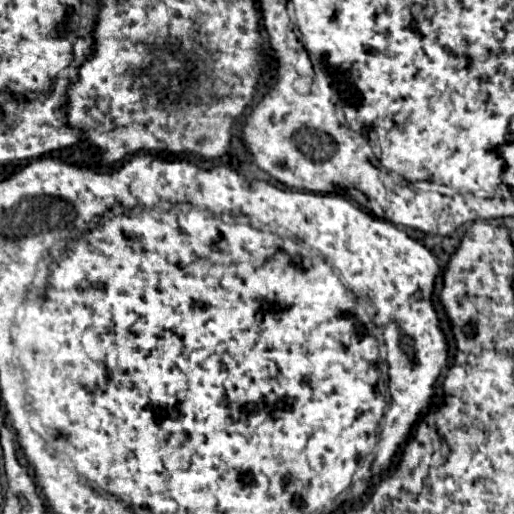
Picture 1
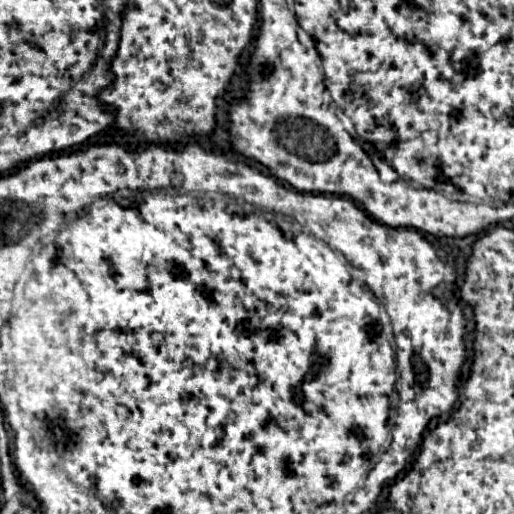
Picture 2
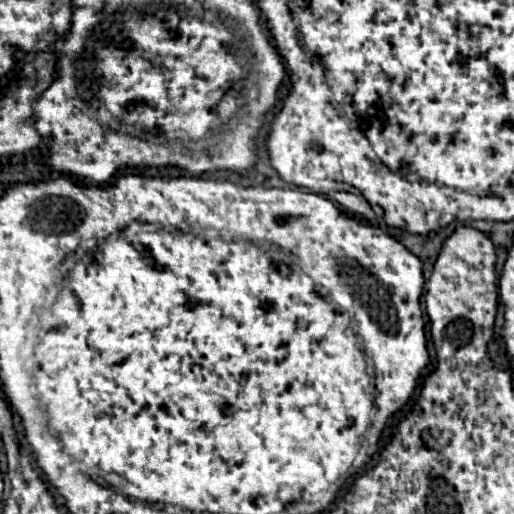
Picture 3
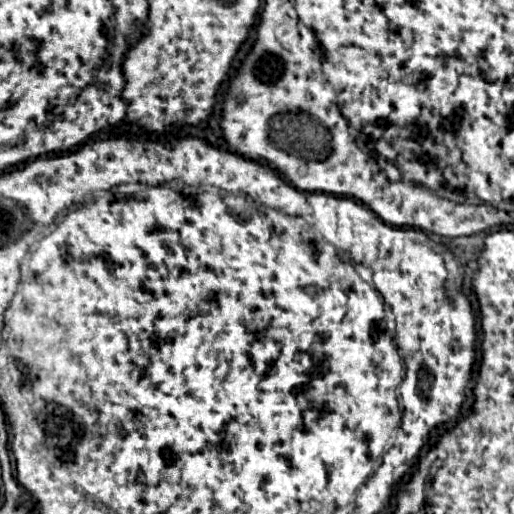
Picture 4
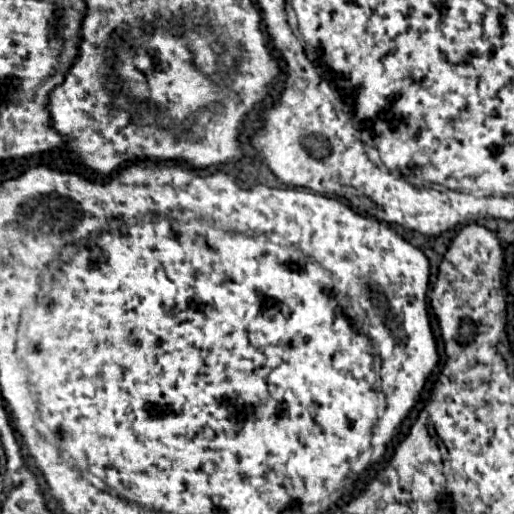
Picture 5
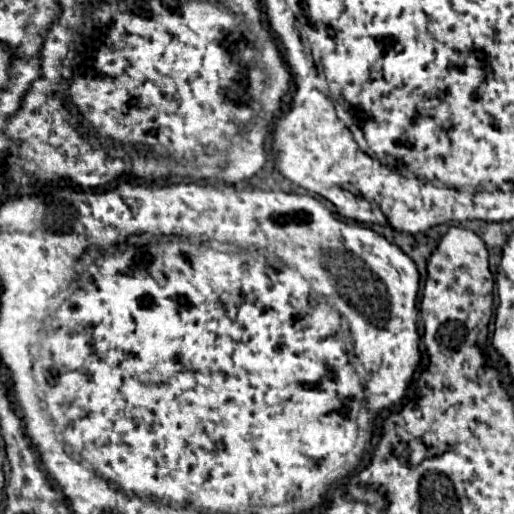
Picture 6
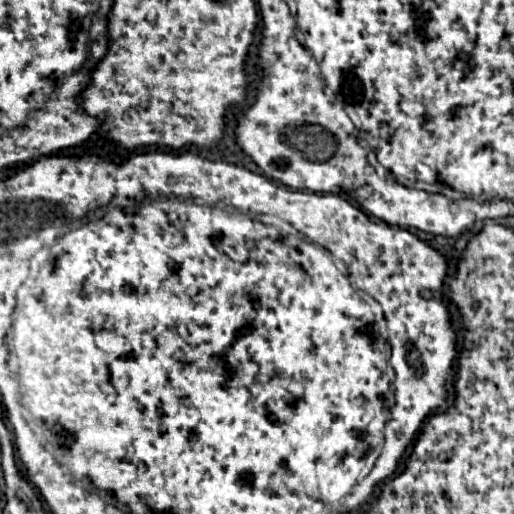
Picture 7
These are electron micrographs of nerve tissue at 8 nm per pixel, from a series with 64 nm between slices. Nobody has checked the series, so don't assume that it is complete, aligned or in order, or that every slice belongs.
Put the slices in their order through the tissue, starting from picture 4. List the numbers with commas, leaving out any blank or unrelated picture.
4, 2, 7, 1, 5, 3, 6

